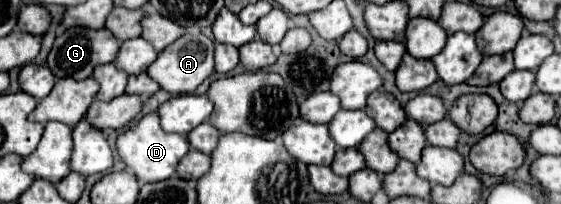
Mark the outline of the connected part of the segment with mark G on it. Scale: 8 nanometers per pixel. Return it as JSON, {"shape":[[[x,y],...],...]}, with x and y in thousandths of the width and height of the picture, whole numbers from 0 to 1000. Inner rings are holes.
{"shape":[[[146,127],[121,137],[111,176],[100,176],[89,275],[86,275],[86,333],[93,343],[93,363],[100,382],[125,373],[132,392],[150,392],[150,382],[164,373],[164,353],[175,314],[203,304],[210,245],[214,245],[214,196],[203,186],[203,167],[196,167],[196,147],[189,147],[189,137],[182,137],[182,147],[160,147],[160,137],[146,137]]]}

